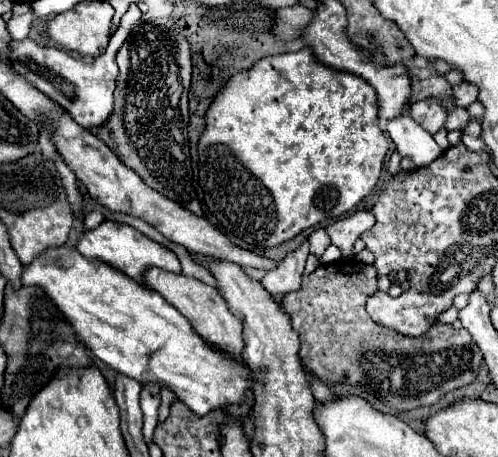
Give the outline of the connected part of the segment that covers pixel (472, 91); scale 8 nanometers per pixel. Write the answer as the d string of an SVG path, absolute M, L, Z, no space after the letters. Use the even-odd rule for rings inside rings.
M461 82L461 84L455 84L453 86L453 102L455 106L461 106L461 108L467 108L471 102L477 100L477 86L469 84L469 82Z

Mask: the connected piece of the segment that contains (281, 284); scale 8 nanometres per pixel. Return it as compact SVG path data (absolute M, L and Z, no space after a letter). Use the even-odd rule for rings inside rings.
M305 240L297 250L289 252L277 268L265 272L261 284L275 296L275 294L285 294L293 292L301 286L301 276L305 268L305 260L309 256L309 242Z

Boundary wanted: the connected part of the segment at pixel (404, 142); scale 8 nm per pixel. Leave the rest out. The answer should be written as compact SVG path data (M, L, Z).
M401 114L395 120L387 122L387 132L395 142L401 156L407 156L415 162L417 168L431 164L443 154L433 136L423 130L409 114Z

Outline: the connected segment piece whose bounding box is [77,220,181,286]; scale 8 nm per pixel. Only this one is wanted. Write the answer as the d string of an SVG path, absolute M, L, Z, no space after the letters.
M105 220L101 226L97 226L95 230L87 230L81 234L79 242L77 242L77 250L91 262L103 262L103 264L109 264L113 268L117 268L119 272L127 274L131 280L139 282L145 286L143 282L143 274L147 268L163 268L163 270L169 270L169 272L175 272L175 274L181 274L181 264L175 256L175 252L167 250L165 246L153 242L151 238L147 238L145 234L141 234L139 230L127 226L127 224L121 224L121 222L113 222L113 220Z

